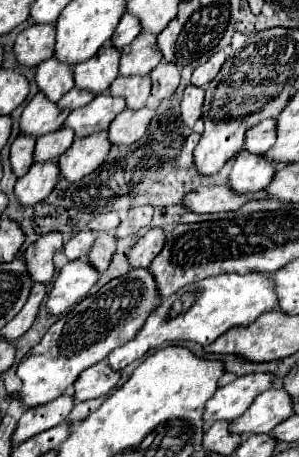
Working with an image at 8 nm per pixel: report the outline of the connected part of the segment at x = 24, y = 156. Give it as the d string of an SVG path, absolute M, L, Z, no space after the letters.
M19 135L11 145L11 167L17 177L29 171L33 163L33 149L35 149L35 137L31 135Z

